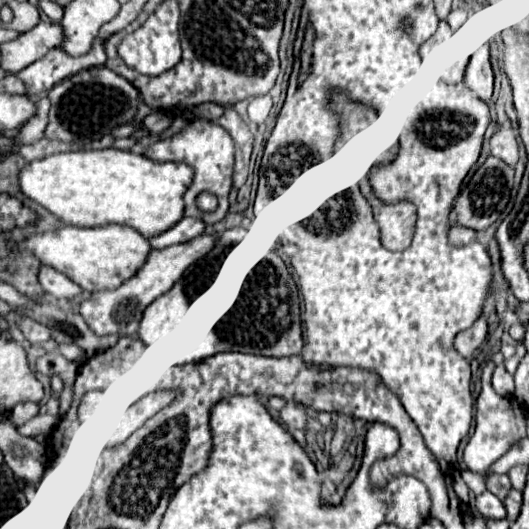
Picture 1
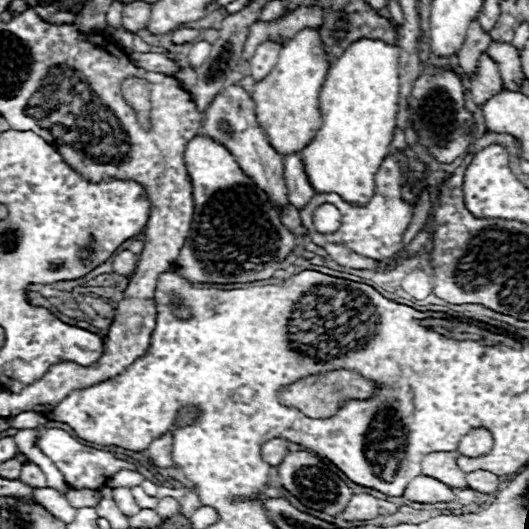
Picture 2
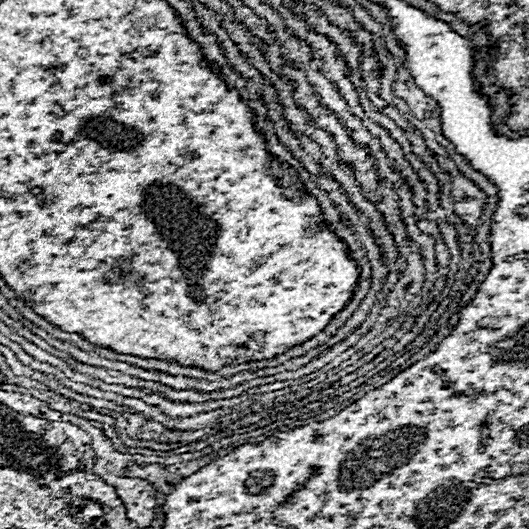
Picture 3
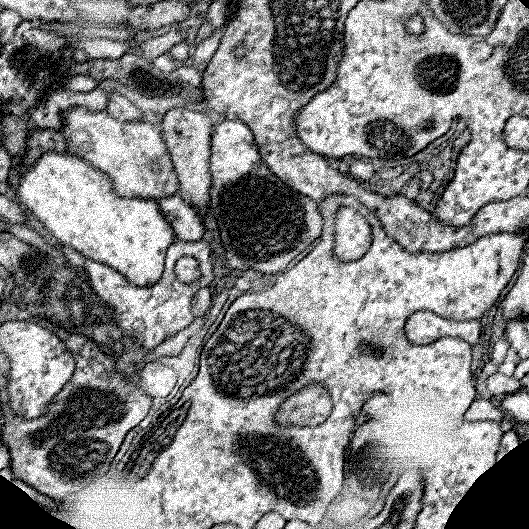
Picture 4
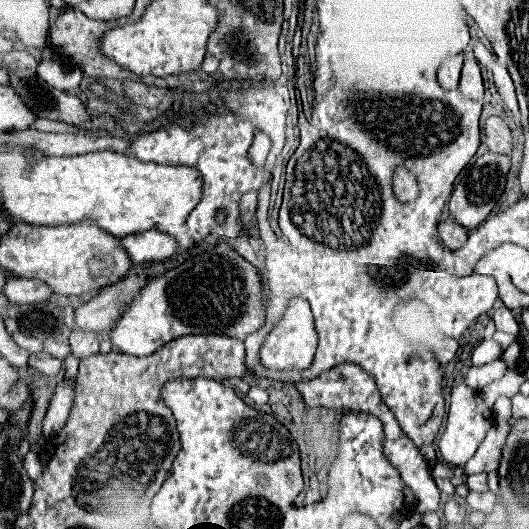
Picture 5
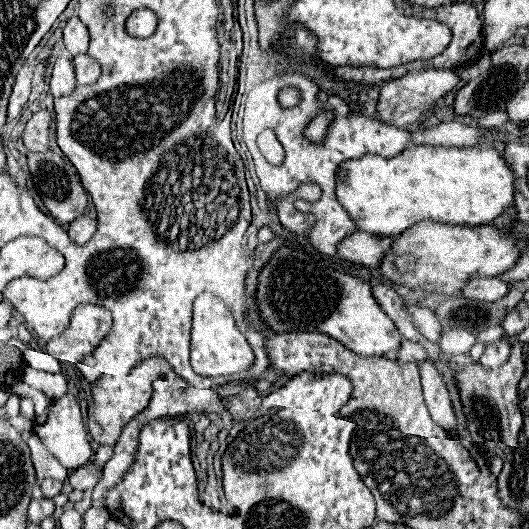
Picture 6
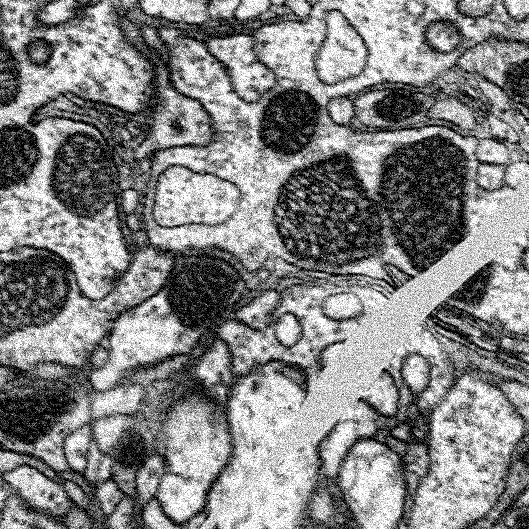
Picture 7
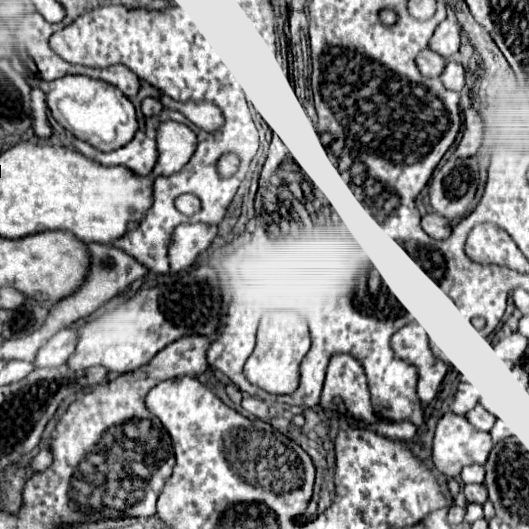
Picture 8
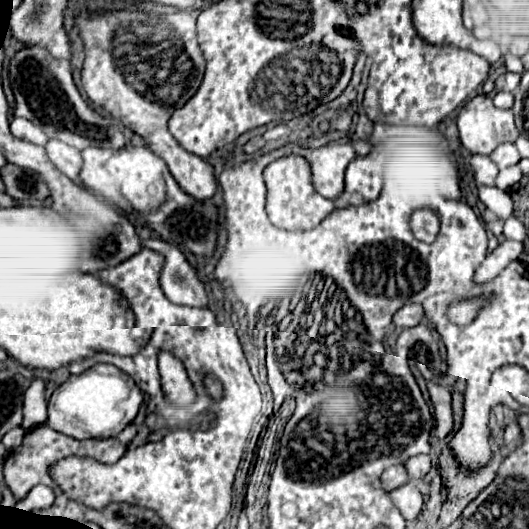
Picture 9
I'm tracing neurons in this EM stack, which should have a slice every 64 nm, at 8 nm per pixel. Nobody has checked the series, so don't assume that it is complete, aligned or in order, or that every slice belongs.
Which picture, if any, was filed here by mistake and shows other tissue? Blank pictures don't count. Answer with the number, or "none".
3

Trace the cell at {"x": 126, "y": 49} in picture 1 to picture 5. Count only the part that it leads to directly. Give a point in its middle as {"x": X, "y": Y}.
{"x": 170, "y": 37}

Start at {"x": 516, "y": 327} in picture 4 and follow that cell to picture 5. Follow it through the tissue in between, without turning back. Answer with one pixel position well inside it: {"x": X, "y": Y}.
{"x": 477, "y": 377}

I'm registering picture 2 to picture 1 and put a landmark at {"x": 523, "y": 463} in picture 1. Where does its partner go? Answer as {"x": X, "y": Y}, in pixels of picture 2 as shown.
{"x": 43, "y": 485}

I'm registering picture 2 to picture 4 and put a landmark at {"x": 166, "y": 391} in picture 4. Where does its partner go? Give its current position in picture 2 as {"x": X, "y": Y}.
{"x": 422, "y": 293}

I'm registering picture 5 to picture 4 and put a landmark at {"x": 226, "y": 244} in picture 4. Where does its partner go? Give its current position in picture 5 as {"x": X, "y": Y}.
{"x": 207, "y": 253}

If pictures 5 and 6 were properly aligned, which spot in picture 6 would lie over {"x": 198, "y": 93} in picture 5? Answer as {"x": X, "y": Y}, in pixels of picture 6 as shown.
{"x": 332, "y": 88}

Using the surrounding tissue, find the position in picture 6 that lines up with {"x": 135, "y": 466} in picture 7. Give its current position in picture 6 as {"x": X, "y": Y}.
{"x": 489, "y": 304}

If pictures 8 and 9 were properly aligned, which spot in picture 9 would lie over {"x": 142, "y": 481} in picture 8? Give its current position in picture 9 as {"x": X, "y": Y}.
{"x": 178, "y": 43}

